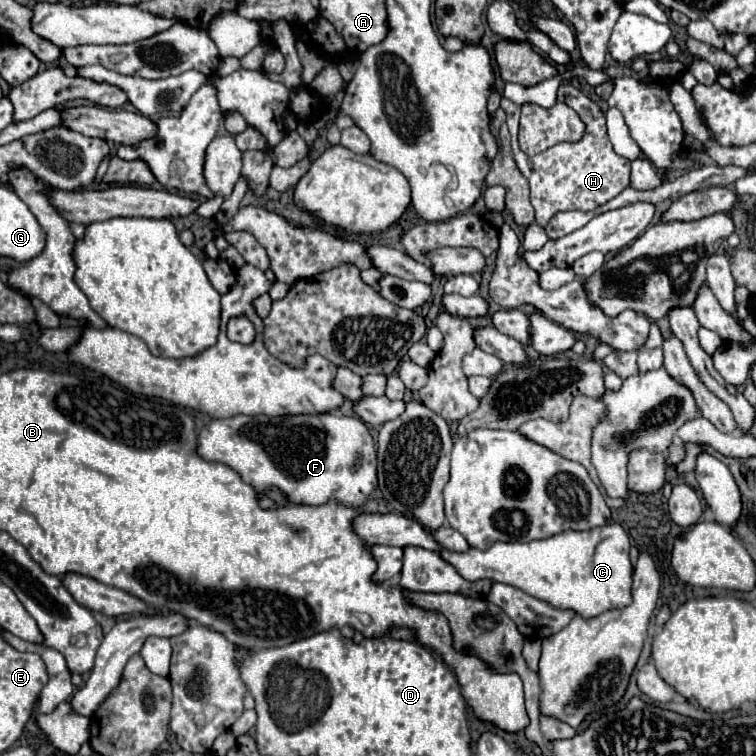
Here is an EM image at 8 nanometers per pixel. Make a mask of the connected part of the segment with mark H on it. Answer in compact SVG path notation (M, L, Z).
M571 84L559 86L559 100L571 106L575 112L579 112L581 120L587 124L587 132L583 140L577 144L557 144L543 154L527 156L521 152L517 144L517 104L509 102L507 98L501 98L501 108L507 114L507 126L511 132L511 146L513 146L513 158L519 166L521 174L529 180L531 186L531 204L535 208L535 222L539 226L547 226L551 216L563 210L595 210L599 204L605 204L613 196L617 196L623 188L629 186L629 172L631 162L619 154L615 154L605 128L605 114L593 102L589 96L585 96L581 90L577 90Z

